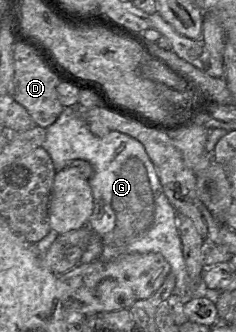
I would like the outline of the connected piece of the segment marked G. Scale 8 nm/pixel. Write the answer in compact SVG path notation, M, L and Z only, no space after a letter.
M66 107L57 120L46 128L46 139L42 147L49 153L57 171L67 167L75 159L86 160L92 165L94 172L88 181L92 189L94 209L87 226L102 242L100 260L110 262L132 253L159 253L170 264L171 274L175 277L173 294L180 296L184 304L193 298L208 298L215 302L215 294L218 293L210 290L204 281L197 285L190 281L178 229L178 214L165 195L157 170L140 141L118 131L97 137L80 115L78 107Z

